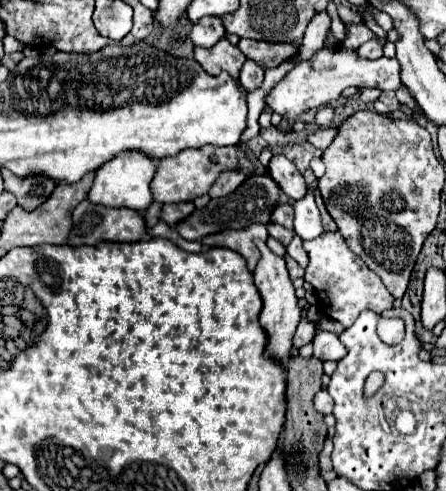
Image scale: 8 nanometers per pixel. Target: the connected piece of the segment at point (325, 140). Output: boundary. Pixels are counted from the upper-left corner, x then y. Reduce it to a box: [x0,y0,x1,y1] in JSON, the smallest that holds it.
[307,127,339,149]

